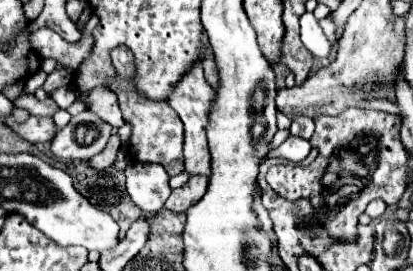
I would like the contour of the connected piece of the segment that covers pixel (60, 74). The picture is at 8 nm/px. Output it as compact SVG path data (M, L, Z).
M54 69L50 75L48 75L48 79L46 79L46 83L44 83L44 91L50 95L54 89L58 89L58 87L64 87L64 85L70 85L72 83L72 71L68 71L68 69Z

